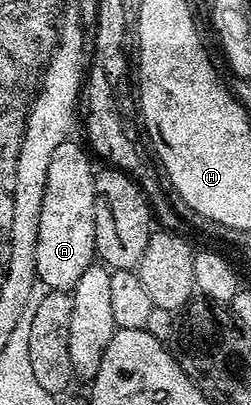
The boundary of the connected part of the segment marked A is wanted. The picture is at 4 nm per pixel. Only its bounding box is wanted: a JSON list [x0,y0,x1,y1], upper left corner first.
[34,139,96,290]

